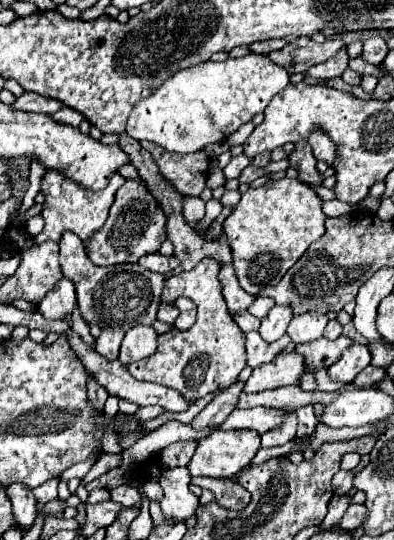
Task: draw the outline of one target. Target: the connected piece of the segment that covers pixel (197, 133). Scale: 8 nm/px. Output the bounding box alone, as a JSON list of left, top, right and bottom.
[126,53,290,155]

